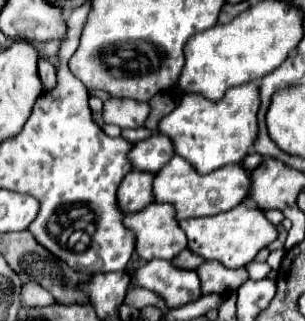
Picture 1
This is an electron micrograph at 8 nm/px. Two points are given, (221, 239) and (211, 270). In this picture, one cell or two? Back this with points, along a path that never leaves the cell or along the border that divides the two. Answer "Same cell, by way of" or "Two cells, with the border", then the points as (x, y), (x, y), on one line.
Two cells, with the border (206, 261), (218, 260), (219, 262), (222, 262), (226, 267), (234, 269), (245, 267)

